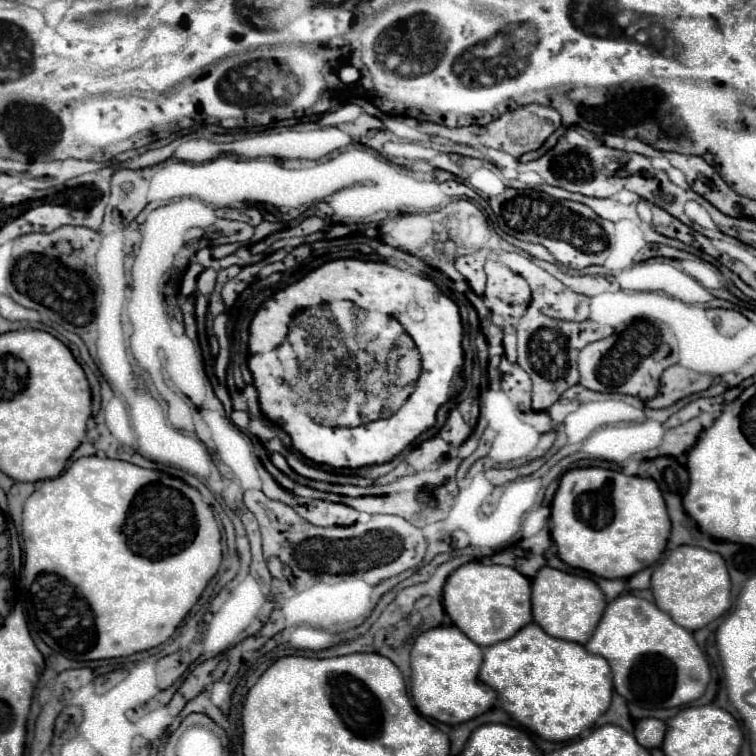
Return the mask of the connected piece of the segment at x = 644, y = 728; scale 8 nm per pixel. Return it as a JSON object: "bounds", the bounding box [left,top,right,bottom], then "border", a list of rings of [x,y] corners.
{"bounds":[634,719,666,749],"border":[[[640,719],[636,721],[634,737],[644,749],[656,749],[662,745],[666,733],[666,723],[660,719]]]}

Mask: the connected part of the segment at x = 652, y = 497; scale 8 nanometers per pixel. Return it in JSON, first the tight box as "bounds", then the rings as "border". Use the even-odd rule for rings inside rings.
{"bounds":[550,467,671,579],"border":[[[602,467],[568,471],[554,493],[550,519],[558,557],[568,567],[604,579],[628,579],[659,562],[671,531],[666,503],[654,479],[628,477]]]}

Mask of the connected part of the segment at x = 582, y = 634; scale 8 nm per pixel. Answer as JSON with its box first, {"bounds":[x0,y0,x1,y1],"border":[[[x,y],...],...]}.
{"bounds":[532,567,606,645],"border":[[[542,567],[536,577],[532,579],[532,617],[534,623],[540,625],[548,635],[564,641],[574,641],[584,645],[594,627],[598,625],[598,619],[602,617],[602,611],[606,607],[606,599],[602,591],[596,587],[594,581],[578,575],[570,575],[552,567]]]}

